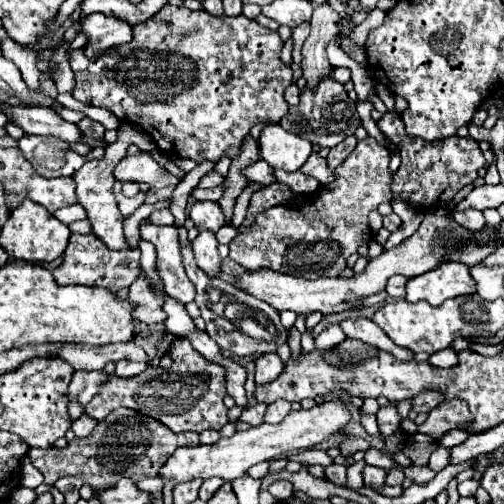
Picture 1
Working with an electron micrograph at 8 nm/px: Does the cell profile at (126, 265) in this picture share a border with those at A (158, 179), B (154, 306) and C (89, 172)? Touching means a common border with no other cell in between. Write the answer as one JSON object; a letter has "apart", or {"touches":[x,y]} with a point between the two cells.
{"A":"apart","B":{"touches":[134,280]},"C":{"touches":[106,244]}}

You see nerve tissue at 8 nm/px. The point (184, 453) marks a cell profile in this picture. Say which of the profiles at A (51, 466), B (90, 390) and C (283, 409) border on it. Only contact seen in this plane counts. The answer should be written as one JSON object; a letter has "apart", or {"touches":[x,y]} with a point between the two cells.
{"A":{"touches":[173,453]},"B":"apart","C":{"touches":[278,422]}}

